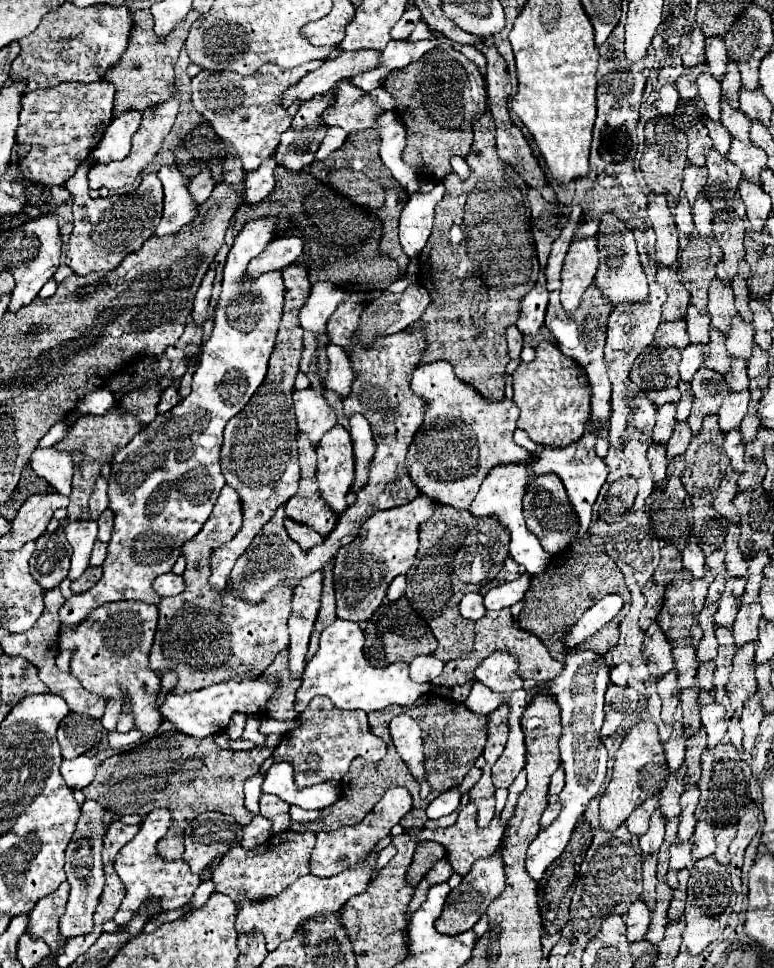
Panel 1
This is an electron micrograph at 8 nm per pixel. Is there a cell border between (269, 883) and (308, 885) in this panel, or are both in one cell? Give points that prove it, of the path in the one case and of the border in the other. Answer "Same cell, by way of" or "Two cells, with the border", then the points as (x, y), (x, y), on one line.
Two cells, with the border (238, 905), (241, 895), (248, 895), (252, 900), (263, 900), (268, 896), (277, 896), (300, 876), (310, 873)

